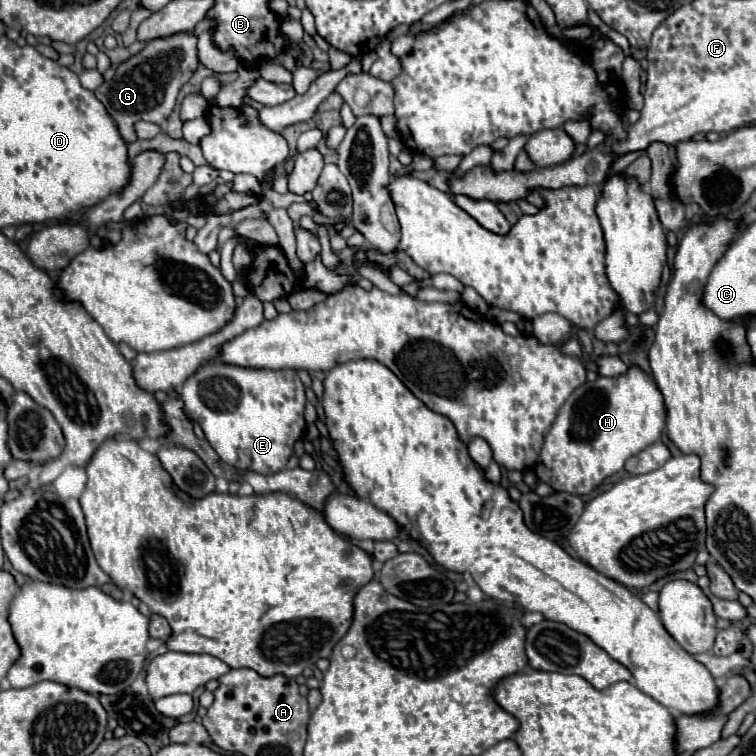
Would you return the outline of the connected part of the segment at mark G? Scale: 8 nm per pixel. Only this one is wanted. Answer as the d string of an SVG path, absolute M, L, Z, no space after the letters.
M180 32L174 36L150 40L144 50L116 68L112 82L104 82L100 88L96 88L96 98L114 116L120 134L128 144L136 140L134 122L148 120L154 124L162 124L174 110L180 88L192 78L200 64L196 42L198 38L194 36L194 32Z

